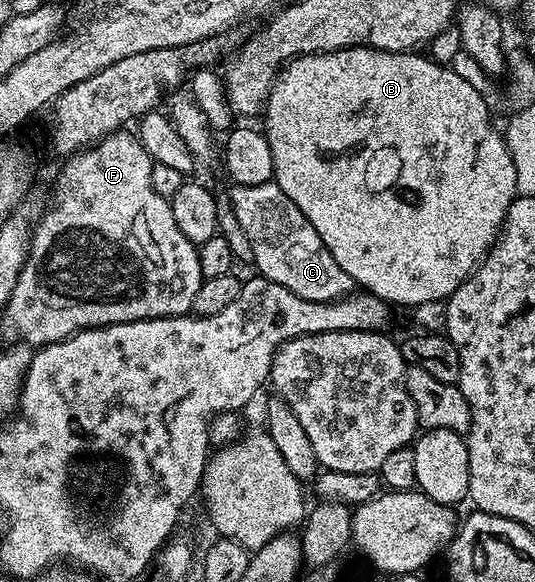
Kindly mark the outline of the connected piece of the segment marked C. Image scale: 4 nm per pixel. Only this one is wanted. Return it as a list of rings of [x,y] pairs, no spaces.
[[[276,182],[255,187],[236,185],[230,190],[233,213],[252,250],[260,276],[287,287],[309,302],[335,301],[354,290],[354,282],[339,267],[311,221]]]

